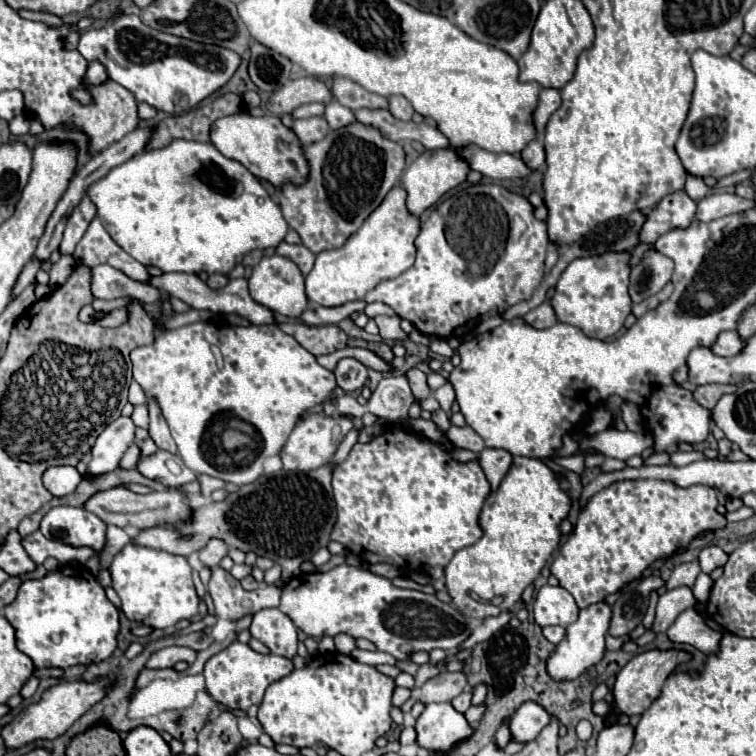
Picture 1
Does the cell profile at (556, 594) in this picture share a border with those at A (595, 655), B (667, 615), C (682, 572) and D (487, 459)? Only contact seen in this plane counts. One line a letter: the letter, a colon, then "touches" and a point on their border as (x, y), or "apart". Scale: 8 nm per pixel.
A: touches (575, 619)
B: apart
C: apart
D: apart

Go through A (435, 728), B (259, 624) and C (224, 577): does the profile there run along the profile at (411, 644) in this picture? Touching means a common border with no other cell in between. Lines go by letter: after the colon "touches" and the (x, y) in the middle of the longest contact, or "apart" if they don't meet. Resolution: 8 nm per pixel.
A: apart
B: touches (290, 619)
C: touches (281, 595)

